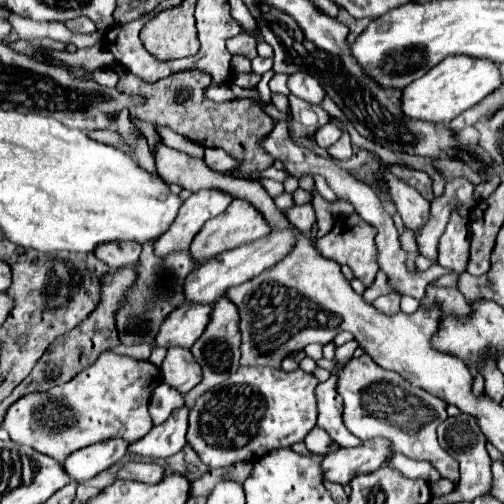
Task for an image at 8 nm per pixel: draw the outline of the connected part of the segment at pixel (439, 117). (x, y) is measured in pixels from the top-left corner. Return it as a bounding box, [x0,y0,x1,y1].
[401,56,501,124]

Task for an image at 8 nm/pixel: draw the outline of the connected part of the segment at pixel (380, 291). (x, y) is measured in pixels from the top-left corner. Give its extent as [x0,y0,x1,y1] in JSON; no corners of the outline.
[363,272,393,302]

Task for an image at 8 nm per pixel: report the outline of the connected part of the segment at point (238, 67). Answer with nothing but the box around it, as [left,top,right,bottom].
[231,56,251,72]

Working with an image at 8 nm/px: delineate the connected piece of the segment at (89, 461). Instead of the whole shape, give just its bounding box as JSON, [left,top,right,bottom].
[63,438,129,484]

